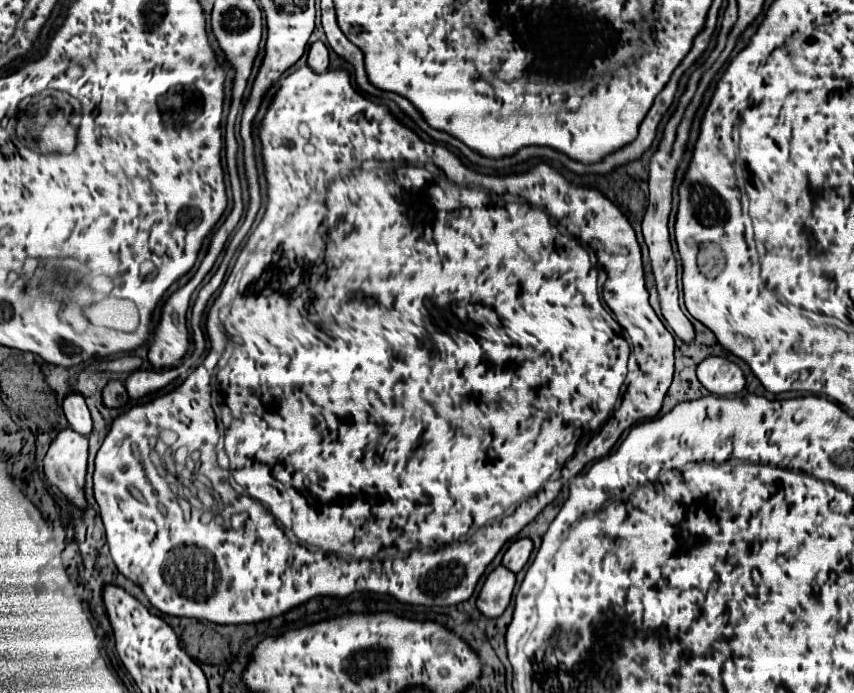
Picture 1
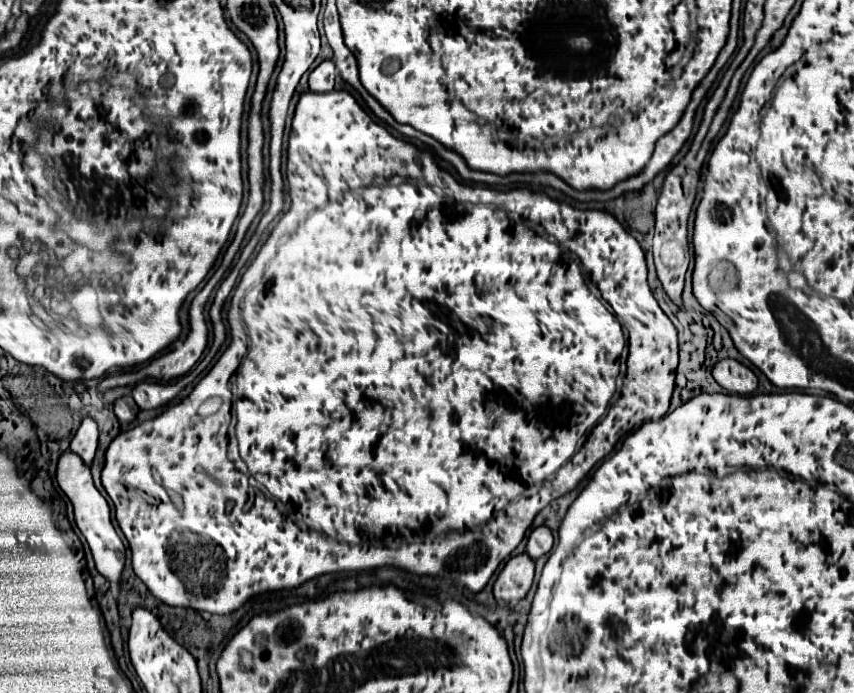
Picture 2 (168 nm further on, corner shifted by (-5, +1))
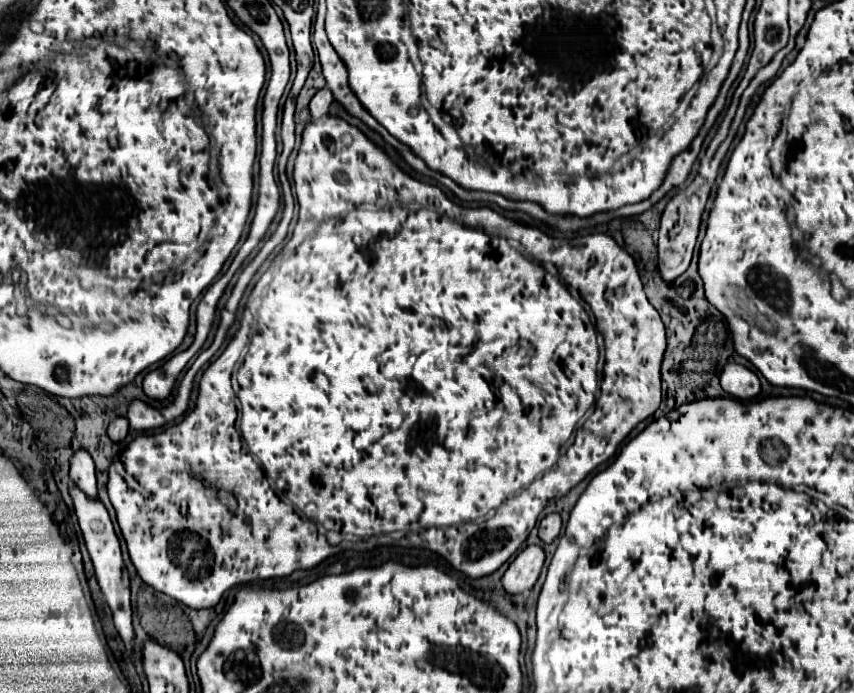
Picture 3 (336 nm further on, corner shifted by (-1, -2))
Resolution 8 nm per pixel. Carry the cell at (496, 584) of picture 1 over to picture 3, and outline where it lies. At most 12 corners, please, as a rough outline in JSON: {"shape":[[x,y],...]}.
{"shape":[[525,546],[503,576],[511,594],[529,592],[541,574],[545,552]]}

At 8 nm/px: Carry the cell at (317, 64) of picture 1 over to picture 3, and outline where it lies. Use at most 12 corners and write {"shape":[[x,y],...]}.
{"shape":[[327,88],[319,90],[311,100],[313,120],[329,114],[333,96]]}

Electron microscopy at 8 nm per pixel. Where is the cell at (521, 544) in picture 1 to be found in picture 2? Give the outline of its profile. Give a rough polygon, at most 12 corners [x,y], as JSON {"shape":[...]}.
{"shape":[[547,527],[531,531],[525,555],[539,559],[553,547]]}

